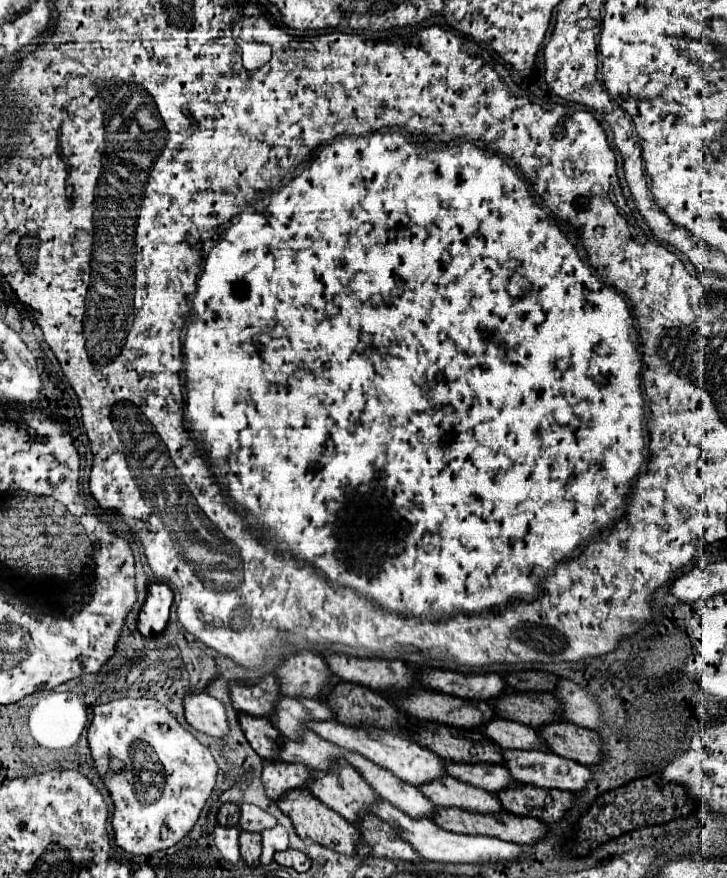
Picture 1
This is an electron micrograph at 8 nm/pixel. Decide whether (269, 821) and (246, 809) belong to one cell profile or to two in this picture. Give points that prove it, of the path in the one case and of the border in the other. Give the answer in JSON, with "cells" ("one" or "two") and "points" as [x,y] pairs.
{"cells":"one","points":[[257,815]]}

